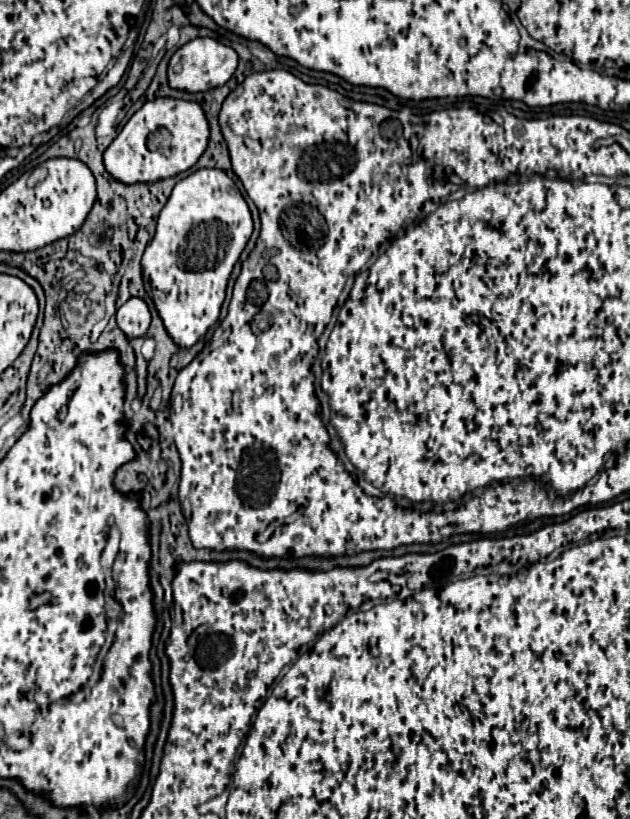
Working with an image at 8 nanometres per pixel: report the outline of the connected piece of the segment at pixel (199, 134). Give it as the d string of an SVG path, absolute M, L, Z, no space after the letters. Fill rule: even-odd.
M158 97L146 101L144 107L130 117L130 121L112 141L112 145L104 151L104 165L108 173L112 173L112 177L116 177L118 181L154 183L158 179L174 177L190 169L206 151L208 139L210 139L210 127L200 103L174 99L174 97ZM160 131L168 131L170 139L166 139L162 145L156 145L156 151L152 151L148 147L148 137Z

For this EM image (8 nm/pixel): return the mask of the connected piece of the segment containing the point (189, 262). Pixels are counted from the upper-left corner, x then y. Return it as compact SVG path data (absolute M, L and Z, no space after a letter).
M198 169L174 185L142 265L146 289L176 345L194 345L218 321L228 279L252 231L250 209L222 169Z

